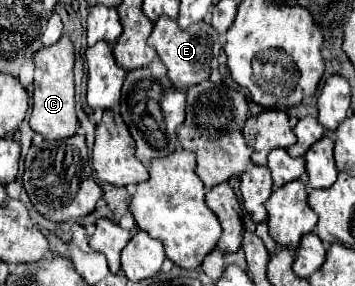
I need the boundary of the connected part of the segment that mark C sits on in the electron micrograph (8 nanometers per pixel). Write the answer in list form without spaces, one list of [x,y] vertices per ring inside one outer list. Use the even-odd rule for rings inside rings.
[[[63,35],[51,47],[39,49],[35,53],[35,79],[33,79],[33,109],[29,125],[33,131],[41,133],[47,141],[67,139],[77,131],[77,113],[75,113],[75,87],[73,87],[73,43]]]

